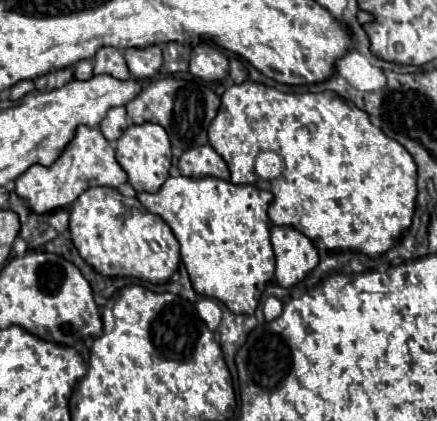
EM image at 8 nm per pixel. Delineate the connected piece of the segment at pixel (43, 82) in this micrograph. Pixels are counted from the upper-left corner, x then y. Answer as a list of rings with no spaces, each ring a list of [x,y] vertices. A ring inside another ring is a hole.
[[[62,68],[62,70],[54,70],[54,72],[48,72],[40,78],[36,78],[36,88],[38,90],[54,90],[54,88],[60,88],[64,86],[66,82],[70,82],[74,78],[74,70],[72,68]]]

